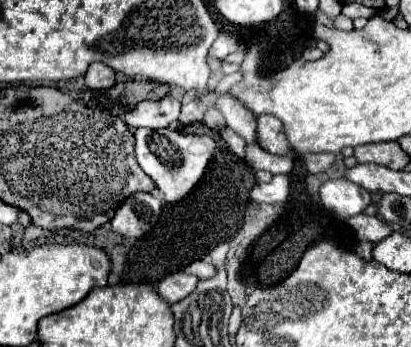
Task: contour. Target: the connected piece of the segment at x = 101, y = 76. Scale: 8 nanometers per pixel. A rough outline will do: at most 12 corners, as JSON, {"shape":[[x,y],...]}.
{"shape":[[104,63],[88,67],[86,89],[108,89],[116,83],[116,75]]}

